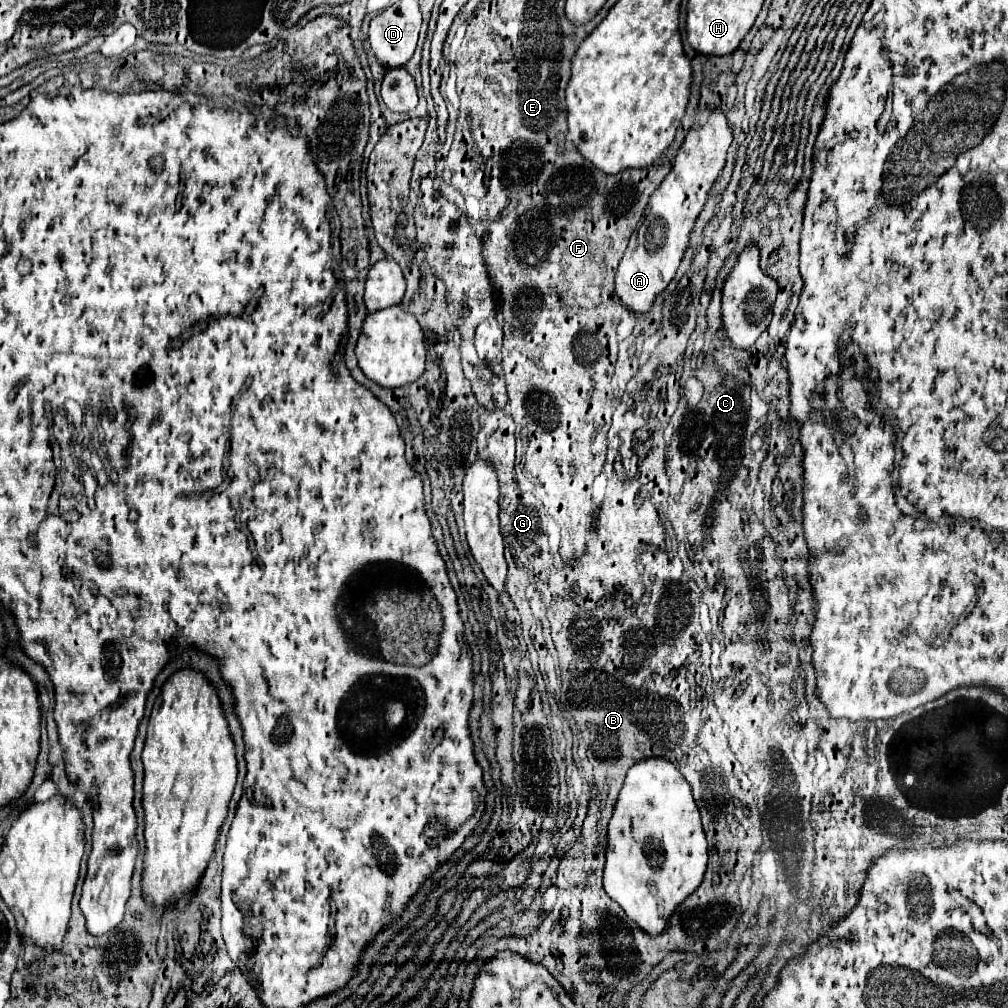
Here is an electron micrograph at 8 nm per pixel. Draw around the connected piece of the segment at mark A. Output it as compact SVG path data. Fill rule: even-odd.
M712 110L708 122L702 128L692 128L688 132L682 148L678 150L672 172L652 194L640 224L632 232L632 238L616 272L616 292L630 312L650 312L656 296L660 296L672 282L688 250L696 218L700 216L708 194L726 164L730 144L732 132L728 128L726 116L720 110Z

